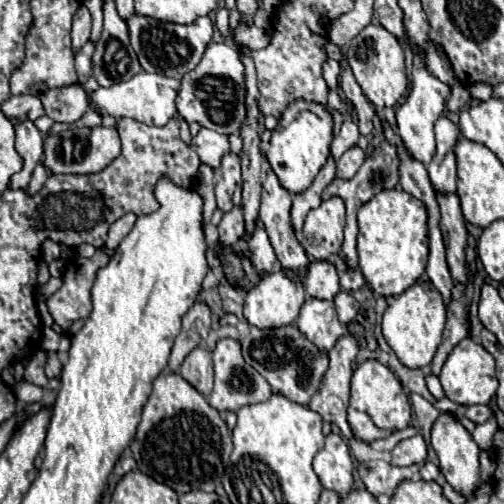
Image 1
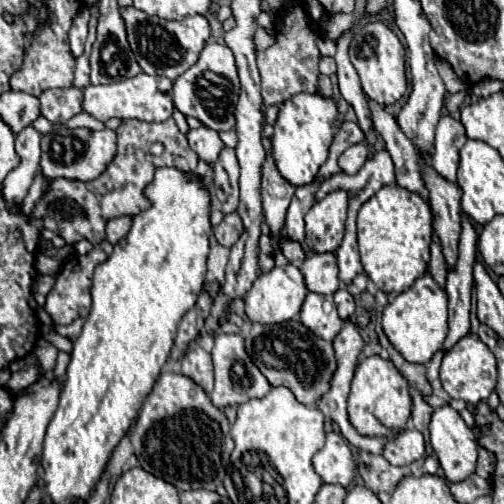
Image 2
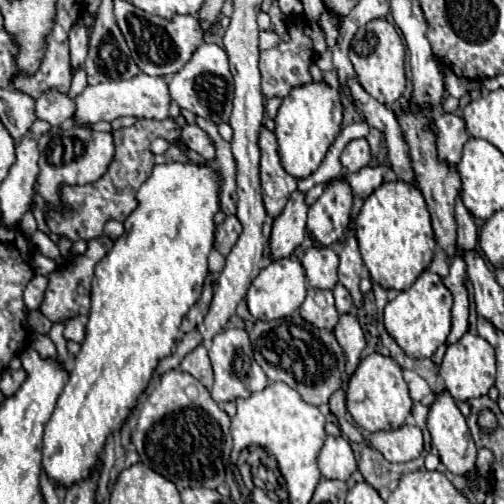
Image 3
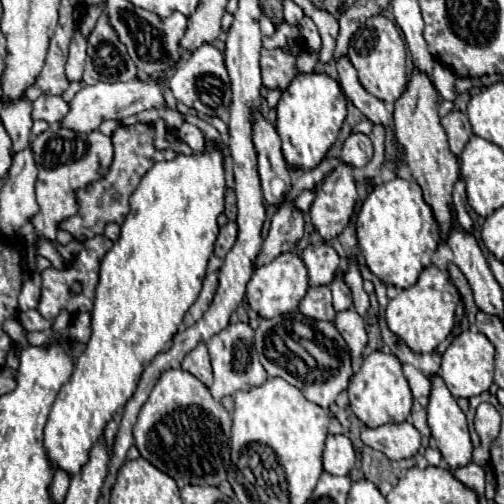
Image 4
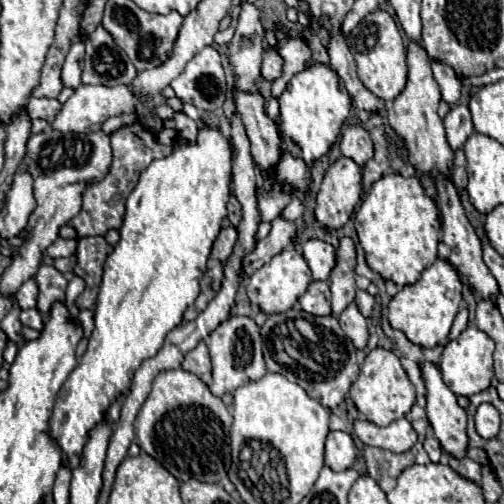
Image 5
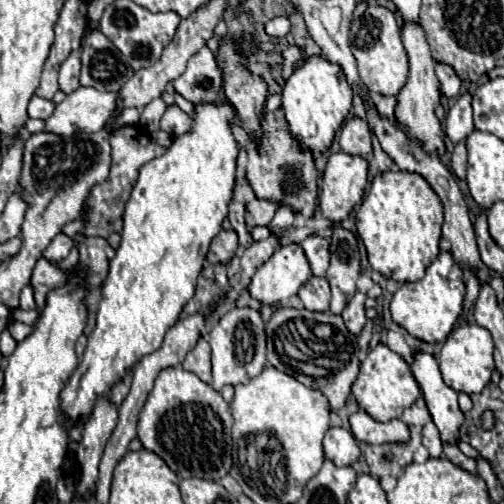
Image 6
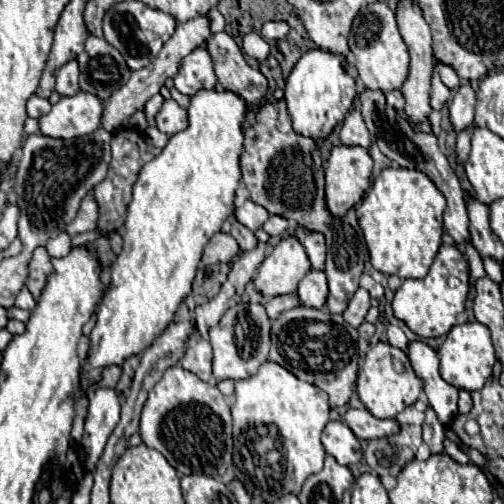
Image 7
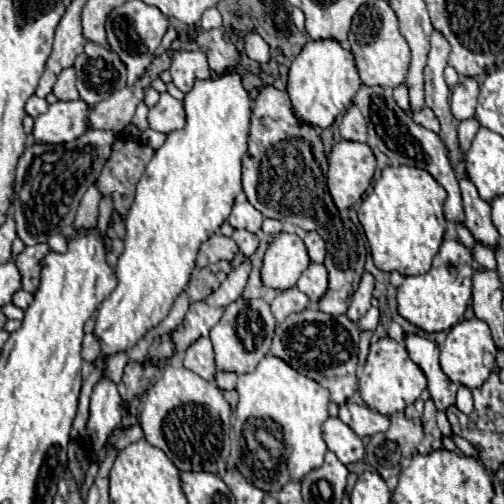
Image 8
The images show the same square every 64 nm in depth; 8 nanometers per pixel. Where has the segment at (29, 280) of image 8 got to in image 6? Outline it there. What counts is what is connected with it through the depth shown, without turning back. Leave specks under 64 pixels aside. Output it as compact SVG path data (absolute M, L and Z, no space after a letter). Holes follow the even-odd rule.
M44 256L38 258L38 262L32 270L32 280L30 280L30 286L34 290L34 300L36 300L38 308L44 308L46 294L52 288L58 288L60 284L64 284L64 280L66 280L66 276L52 262L48 262Z

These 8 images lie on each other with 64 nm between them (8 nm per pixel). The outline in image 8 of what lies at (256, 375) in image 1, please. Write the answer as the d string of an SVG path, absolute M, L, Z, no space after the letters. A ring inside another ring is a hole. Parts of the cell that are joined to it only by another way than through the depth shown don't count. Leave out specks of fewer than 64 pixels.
M236 300L232 302L220 322L210 330L210 340L214 344L216 354L216 368L218 370L232 370L238 374L252 372L256 364L270 352L272 336L274 336L276 320L270 312L270 304L264 300Z

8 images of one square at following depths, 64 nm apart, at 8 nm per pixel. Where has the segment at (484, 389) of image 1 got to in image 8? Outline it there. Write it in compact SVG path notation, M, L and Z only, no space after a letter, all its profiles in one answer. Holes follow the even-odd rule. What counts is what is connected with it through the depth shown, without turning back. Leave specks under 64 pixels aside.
M470 318L470 320L462 320L454 324L440 352L440 366L444 374L452 382L460 382L468 388L478 388L480 384L484 384L484 380L490 376L494 368L494 360L496 360L496 344L490 336L490 328L486 322L478 318Z

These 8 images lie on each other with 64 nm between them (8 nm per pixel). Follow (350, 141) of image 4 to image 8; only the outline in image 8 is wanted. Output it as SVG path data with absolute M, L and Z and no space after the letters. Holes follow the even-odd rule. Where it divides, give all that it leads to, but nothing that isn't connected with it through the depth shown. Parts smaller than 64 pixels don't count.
M350 104L348 110L344 112L344 118L340 124L340 136L346 140L360 140L360 142L368 140L366 120L356 104Z

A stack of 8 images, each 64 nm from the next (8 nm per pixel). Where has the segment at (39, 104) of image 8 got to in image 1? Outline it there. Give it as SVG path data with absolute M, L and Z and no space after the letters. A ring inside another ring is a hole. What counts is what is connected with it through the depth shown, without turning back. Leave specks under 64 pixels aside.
M80 84L46 90L40 100L46 116L54 122L76 122L88 110L88 94Z

